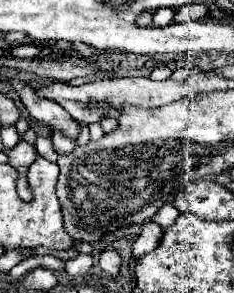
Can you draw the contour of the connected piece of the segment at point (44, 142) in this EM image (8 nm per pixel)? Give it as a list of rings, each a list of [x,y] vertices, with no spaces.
[[[41,132],[35,140],[35,146],[37,146],[37,153],[39,156],[45,156],[47,160],[57,160],[57,152],[53,150],[53,142],[51,142],[51,136]]]

